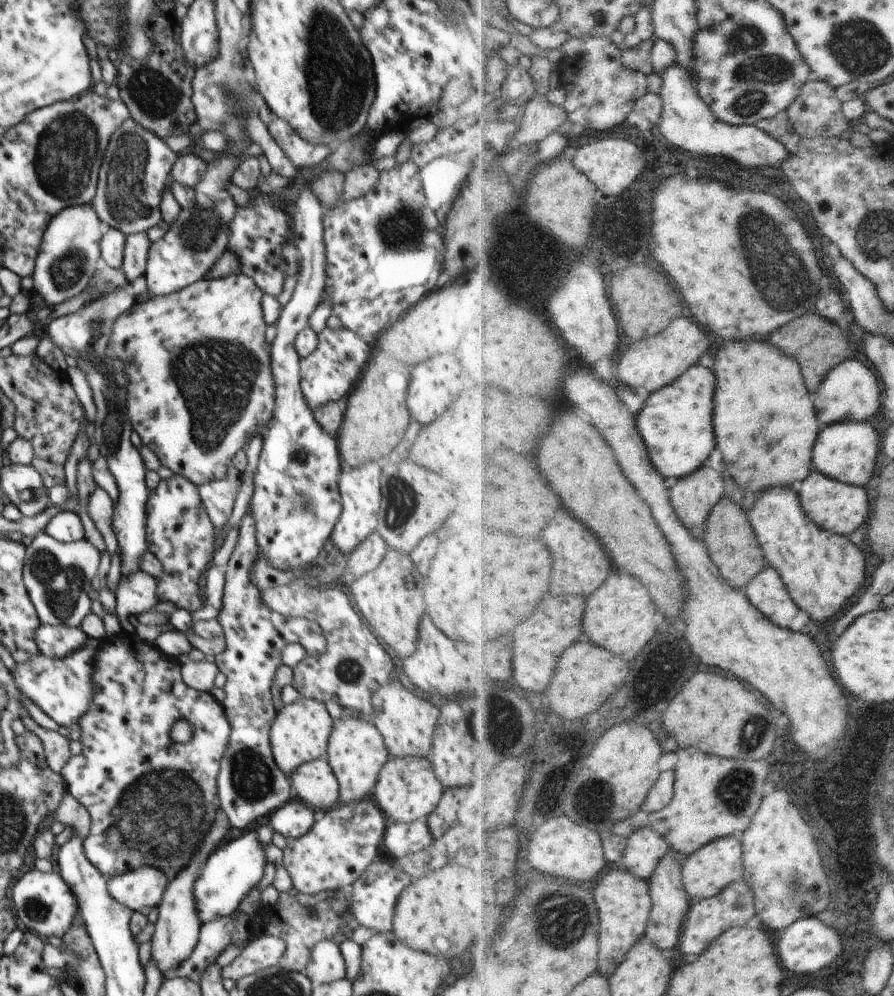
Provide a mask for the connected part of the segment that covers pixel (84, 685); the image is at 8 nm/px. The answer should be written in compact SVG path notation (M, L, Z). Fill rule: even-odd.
M88 637L82 648L64 658L48 658L42 653L32 656L26 664L16 665L14 672L11 672L12 680L16 682L16 688L20 690L22 696L26 696L44 714L48 714L54 724L68 728L76 727L84 712L90 708L94 696L92 664L101 642Z

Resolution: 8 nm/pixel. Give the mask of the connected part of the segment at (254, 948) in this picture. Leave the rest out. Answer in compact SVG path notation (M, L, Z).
M267 934L253 937L239 952L234 961L221 968L223 978L241 980L265 968L278 966L278 961L286 952L286 944L280 936Z

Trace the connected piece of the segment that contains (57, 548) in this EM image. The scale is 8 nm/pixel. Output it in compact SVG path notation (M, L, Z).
M42 532L25 552L23 581L42 625L79 627L90 614L101 552L85 538L64 543Z

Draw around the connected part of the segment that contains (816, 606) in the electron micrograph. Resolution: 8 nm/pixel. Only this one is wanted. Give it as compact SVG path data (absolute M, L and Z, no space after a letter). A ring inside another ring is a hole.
M770 488L762 494L762 498L755 502L753 509L749 512L760 544L764 547L768 566L776 568L778 572L784 572L784 582L788 585L792 598L800 608L808 613L816 623L824 622L832 618L836 612L840 612L846 602L858 594L858 590L868 580L868 562L862 552L860 545L854 544L848 536L838 536L835 532L820 528L812 517L804 510L803 500L800 500L799 488Z

